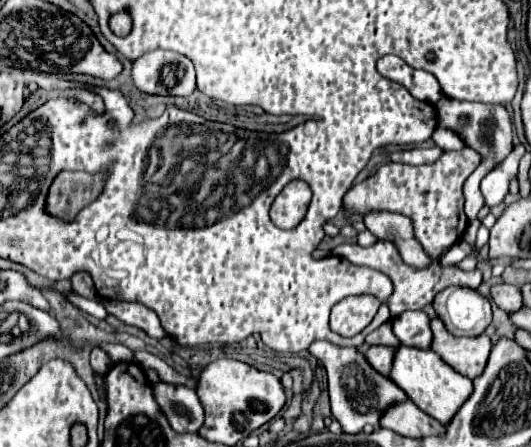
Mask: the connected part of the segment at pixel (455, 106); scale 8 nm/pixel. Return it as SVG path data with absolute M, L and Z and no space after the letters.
M442 97L436 103L436 113L438 113L438 125L452 129L456 133L460 133L466 141L466 145L474 147L482 157L484 163L480 163L480 167L470 175L470 179L464 183L464 197L466 197L466 217L468 219L476 219L476 213L480 211L480 207L484 205L482 193L480 193L480 181L482 177L492 171L494 165L502 163L508 153L512 151L512 123L510 123L510 115L502 105L486 105L486 103L470 103L470 101L456 101L450 97Z

